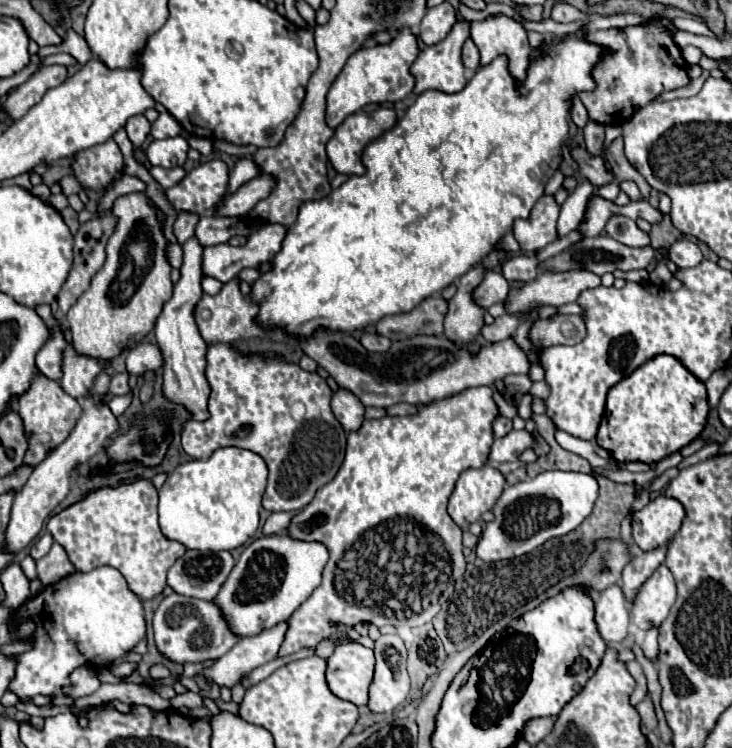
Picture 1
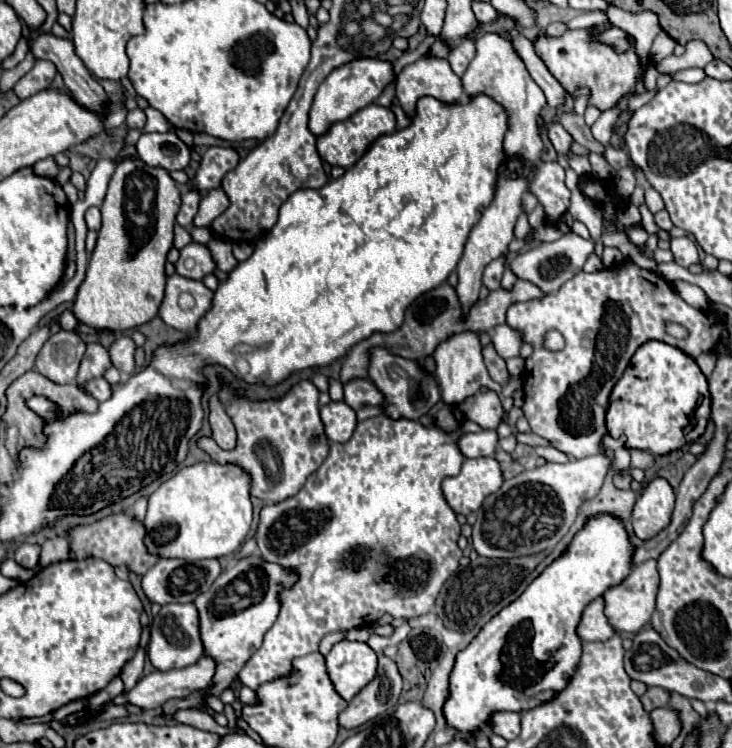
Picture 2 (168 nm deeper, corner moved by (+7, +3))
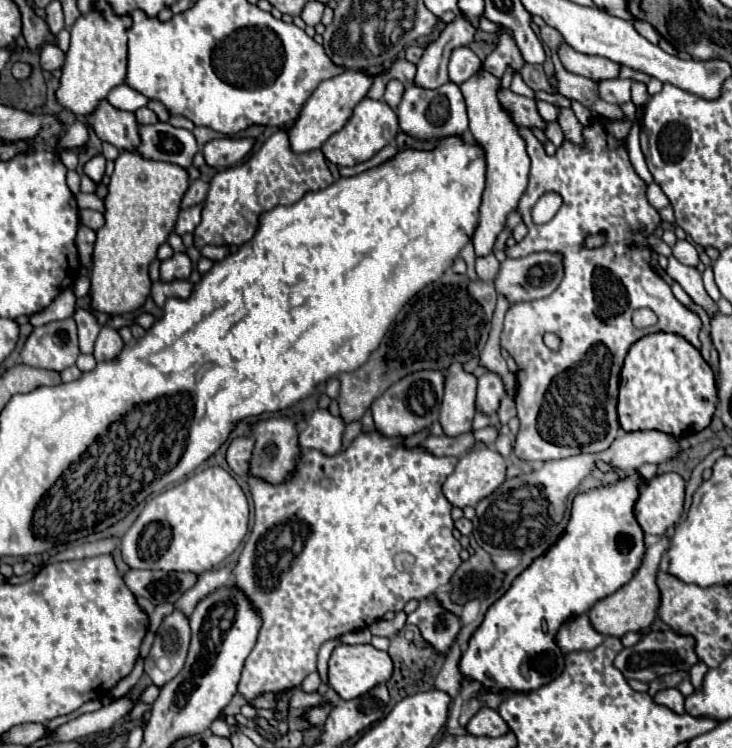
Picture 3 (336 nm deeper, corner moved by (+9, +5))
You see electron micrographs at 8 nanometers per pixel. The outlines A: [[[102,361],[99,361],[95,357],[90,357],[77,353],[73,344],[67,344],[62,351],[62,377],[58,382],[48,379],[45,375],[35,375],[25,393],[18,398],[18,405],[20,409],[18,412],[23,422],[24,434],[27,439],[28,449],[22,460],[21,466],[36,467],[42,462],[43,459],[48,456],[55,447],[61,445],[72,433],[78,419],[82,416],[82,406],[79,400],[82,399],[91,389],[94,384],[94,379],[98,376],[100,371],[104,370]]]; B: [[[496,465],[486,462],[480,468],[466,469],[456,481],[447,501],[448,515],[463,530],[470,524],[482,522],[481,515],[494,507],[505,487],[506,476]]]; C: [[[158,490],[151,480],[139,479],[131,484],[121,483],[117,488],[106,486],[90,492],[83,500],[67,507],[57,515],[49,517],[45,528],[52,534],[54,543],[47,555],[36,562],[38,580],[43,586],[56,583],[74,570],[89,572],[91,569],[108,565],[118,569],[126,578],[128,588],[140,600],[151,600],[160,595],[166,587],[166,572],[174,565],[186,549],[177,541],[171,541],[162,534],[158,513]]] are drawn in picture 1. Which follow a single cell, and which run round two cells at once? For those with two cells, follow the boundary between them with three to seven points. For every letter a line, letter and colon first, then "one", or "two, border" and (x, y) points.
A: two, border (56, 382), (67, 392), (78, 400)
B: one
C: two, border (55, 542), (67, 553), (75, 569)

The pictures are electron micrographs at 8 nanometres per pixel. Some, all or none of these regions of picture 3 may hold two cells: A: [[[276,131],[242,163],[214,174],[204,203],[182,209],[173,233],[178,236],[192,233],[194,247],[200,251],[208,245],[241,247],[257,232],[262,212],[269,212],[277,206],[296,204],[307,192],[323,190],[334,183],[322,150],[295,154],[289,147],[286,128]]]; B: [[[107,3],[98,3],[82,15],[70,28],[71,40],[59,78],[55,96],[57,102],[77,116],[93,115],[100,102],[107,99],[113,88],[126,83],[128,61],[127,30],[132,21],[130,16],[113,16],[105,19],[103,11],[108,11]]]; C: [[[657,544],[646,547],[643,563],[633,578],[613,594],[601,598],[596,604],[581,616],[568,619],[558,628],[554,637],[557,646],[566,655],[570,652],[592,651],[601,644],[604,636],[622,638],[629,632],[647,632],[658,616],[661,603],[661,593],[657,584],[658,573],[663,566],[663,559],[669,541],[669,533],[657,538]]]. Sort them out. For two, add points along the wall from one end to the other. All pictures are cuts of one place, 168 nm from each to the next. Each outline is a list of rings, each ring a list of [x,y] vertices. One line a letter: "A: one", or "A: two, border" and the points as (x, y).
A: two, border (203, 203), (200, 211), (200, 220), (192, 232)
B: one
C: two, border (586, 613), (589, 624), (603, 636)

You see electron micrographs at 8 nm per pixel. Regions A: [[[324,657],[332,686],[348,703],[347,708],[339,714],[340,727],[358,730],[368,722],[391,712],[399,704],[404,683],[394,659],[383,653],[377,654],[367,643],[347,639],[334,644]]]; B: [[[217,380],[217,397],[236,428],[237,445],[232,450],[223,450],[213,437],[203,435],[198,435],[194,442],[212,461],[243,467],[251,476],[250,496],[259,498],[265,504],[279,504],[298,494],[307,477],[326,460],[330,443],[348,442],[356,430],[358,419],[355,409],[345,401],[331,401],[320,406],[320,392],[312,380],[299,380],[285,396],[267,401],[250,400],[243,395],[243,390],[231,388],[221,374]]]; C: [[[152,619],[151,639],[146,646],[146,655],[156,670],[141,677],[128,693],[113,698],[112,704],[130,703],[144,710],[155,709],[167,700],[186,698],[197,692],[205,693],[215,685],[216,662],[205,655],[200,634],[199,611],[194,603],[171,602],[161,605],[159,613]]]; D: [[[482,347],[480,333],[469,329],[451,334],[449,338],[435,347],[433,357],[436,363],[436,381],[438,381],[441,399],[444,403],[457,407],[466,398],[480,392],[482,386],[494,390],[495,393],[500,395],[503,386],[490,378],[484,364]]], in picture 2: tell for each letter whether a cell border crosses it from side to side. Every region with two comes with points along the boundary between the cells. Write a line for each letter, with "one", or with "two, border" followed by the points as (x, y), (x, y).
A: two, border (378, 654), (375, 674), (348, 703)
B: two, border (320, 406), (320, 419), (324, 425), (326, 437), (330, 442)
C: two, border (204, 655), (184, 667), (167, 669), (165, 671), (156, 670)
D: one

